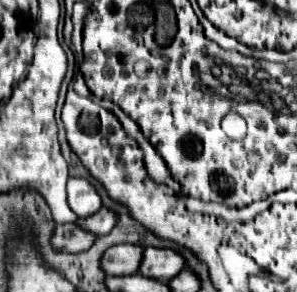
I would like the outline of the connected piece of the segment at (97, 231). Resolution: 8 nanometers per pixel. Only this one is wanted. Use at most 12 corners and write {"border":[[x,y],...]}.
{"border":[[105,207],[77,219],[87,233],[99,237],[113,229],[113,213]]}

